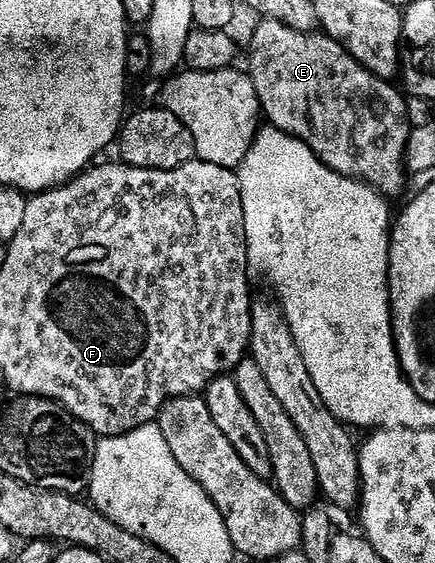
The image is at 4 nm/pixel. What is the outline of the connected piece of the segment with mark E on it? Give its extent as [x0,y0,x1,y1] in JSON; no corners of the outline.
[247,19,413,198]

